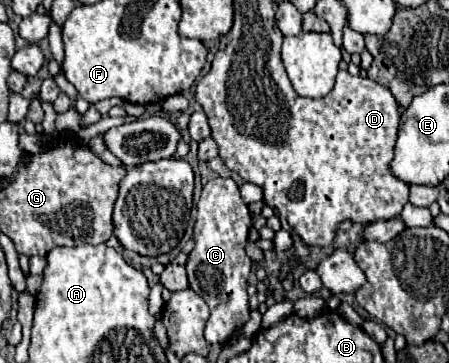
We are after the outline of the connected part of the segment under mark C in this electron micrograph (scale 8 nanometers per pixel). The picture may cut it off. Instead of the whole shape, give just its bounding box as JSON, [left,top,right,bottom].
[187,178,251,344]

